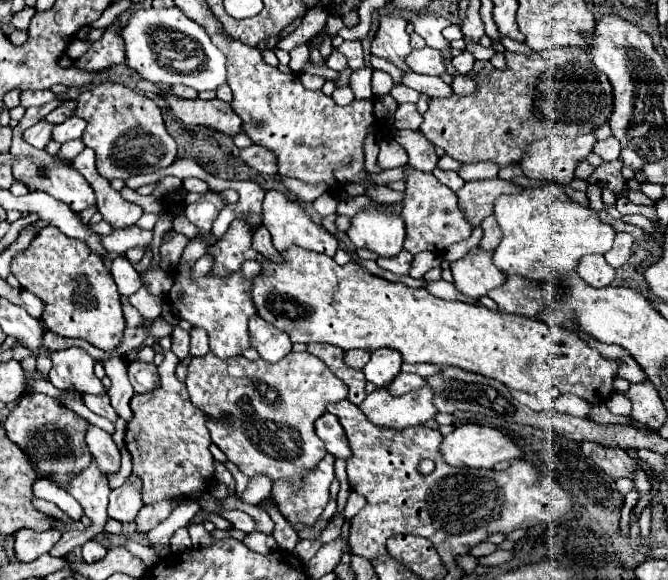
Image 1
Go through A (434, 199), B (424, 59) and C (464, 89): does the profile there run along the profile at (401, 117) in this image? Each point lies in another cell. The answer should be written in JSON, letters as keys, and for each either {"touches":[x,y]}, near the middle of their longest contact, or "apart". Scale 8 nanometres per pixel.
{"A":"apart","B":"apart","C":"apart"}

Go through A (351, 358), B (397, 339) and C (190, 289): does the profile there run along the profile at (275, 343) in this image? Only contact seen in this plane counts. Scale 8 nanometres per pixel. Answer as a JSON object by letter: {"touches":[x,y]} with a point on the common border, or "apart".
{"A":"apart","B":{"touches":[276,327]},"C":{"touches":[248,329]}}

